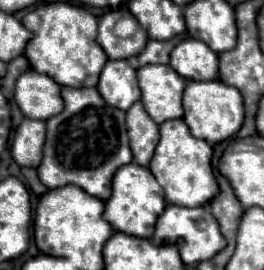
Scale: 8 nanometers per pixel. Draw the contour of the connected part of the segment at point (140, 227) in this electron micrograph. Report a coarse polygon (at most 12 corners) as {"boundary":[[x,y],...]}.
{"boundary":[[125,164],[105,202],[119,232],[151,238],[165,210],[149,168]]}

